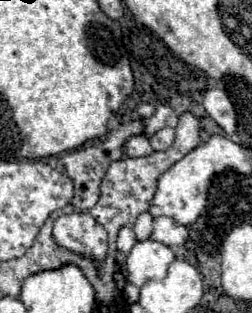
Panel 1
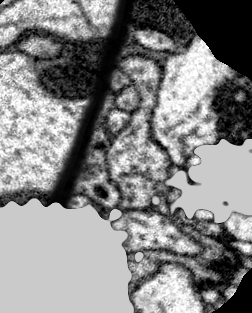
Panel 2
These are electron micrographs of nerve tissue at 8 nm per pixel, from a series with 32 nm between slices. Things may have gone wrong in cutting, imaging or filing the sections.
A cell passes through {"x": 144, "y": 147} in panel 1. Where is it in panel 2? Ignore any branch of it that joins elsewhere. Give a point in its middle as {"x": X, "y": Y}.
{"x": 117, "y": 120}

